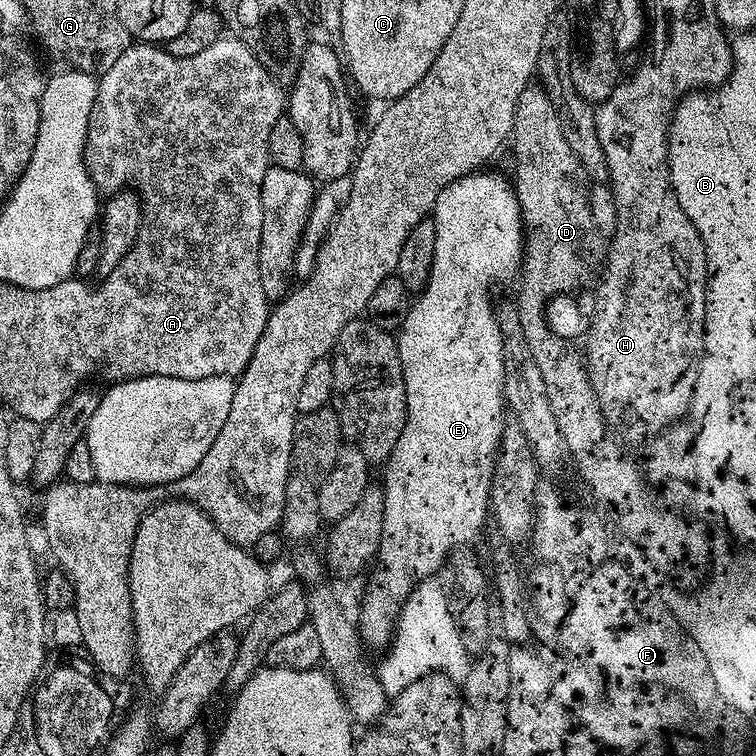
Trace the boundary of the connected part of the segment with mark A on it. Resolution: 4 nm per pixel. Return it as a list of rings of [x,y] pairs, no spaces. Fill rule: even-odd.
[[[221,38],[214,42],[214,46],[206,46],[202,54],[189,56],[175,56],[155,44],[132,42],[120,55],[118,62],[114,62],[114,66],[103,69],[96,86],[94,110],[90,110],[90,122],[86,130],[86,170],[101,193],[111,194],[131,186],[140,198],[144,217],[140,222],[138,238],[122,262],[118,262],[112,273],[99,281],[101,284],[91,284],[87,279],[80,278],[82,299],[74,300],[74,303],[82,305],[82,314],[80,320],[76,320],[76,328],[72,328],[72,333],[84,340],[84,344],[80,344],[80,352],[76,352],[76,368],[82,369],[85,378],[91,377],[99,364],[104,364],[104,372],[112,382],[134,376],[169,376],[183,380],[211,376],[236,378],[244,372],[254,354],[254,346],[258,346],[258,338],[262,336],[270,311],[270,301],[262,290],[262,278],[258,274],[258,246],[262,238],[262,178],[266,178],[266,170],[270,167],[270,130],[274,130],[274,122],[278,122],[278,118],[286,112],[286,96],[280,93],[279,87],[281,85],[261,66],[260,59],[241,40],[235,38]]]

